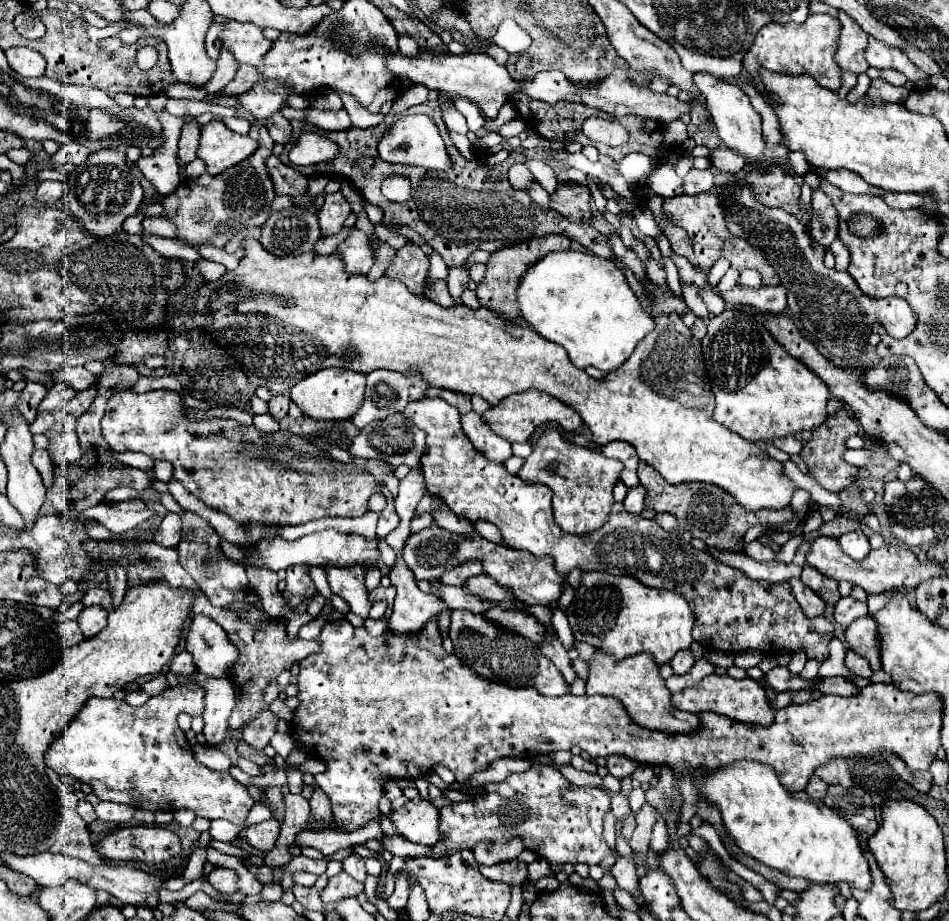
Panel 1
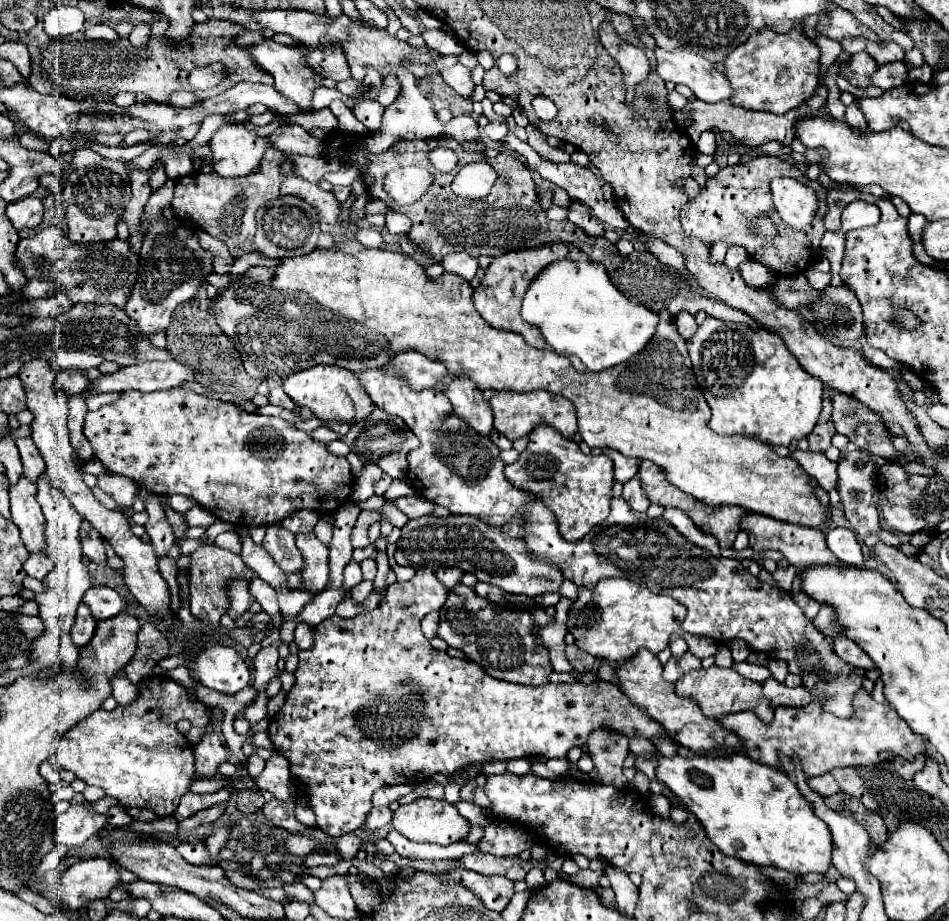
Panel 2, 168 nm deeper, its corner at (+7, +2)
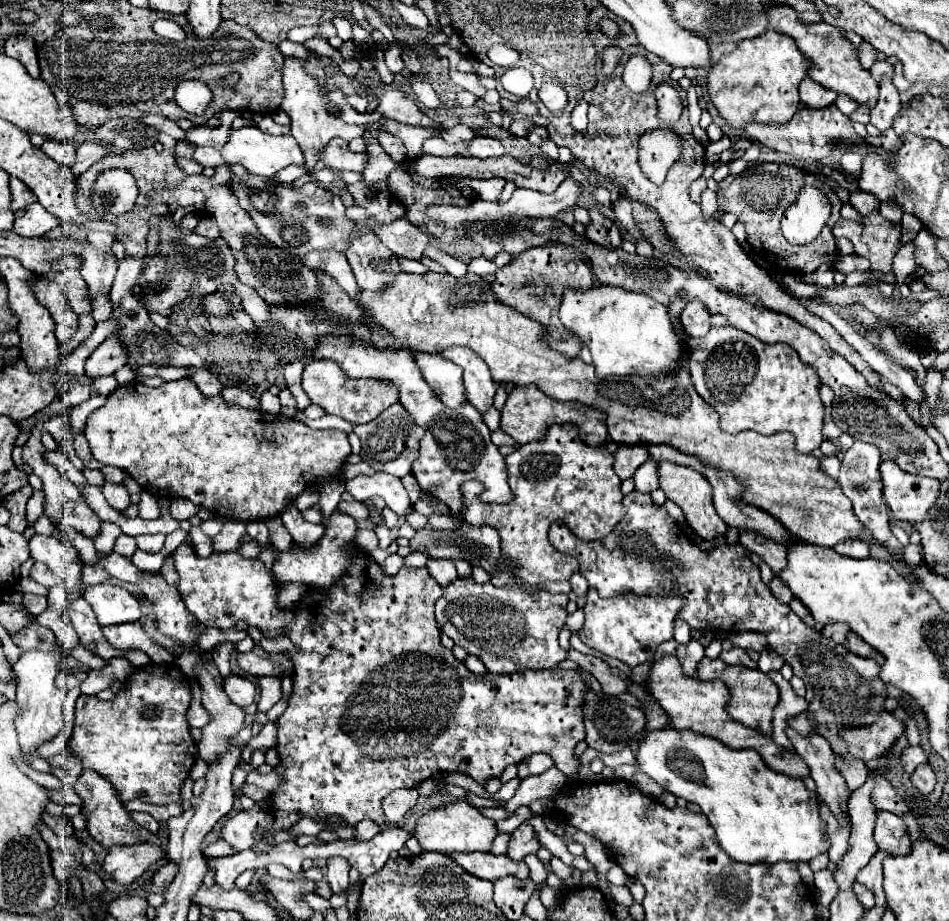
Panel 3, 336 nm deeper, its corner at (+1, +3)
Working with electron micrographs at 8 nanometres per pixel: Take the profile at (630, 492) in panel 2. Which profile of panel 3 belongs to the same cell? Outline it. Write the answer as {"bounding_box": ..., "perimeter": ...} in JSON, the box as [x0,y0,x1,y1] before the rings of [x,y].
{"bounding_box":[633,460,659,492],"perimeter":[[[647,460],[645,464],[641,464],[633,476],[635,480],[635,488],[639,492],[653,492],[659,488],[659,474],[657,474],[657,462],[655,460]]]}

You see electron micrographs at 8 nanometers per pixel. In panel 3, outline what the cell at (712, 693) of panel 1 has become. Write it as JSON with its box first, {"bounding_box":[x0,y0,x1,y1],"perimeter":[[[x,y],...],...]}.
{"bounding_box":[697,658,779,736],"perimeter":[[[703,658],[697,666],[697,678],[701,680],[723,680],[731,692],[731,700],[727,704],[727,712],[731,714],[731,718],[735,718],[737,722],[761,732],[763,736],[771,736],[771,716],[773,716],[773,708],[779,702],[779,690],[773,684],[771,678],[767,678],[767,674],[763,674],[757,668],[747,668],[747,666],[729,666],[723,660],[711,660],[711,658]]]}

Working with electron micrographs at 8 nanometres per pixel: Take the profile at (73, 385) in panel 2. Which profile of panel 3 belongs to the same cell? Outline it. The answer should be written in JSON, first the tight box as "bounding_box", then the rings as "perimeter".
{"bounding_box":[85,336,129,378],"perimeter":[[[109,336],[101,346],[95,348],[95,352],[85,362],[85,374],[89,378],[99,376],[111,376],[117,368],[125,366],[129,362],[127,346],[117,336]]]}

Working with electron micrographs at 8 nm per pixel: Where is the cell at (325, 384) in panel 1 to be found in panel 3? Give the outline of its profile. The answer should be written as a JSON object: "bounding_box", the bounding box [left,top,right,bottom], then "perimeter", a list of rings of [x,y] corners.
{"bounding_box":[303,360,397,424],"perimeter":[[[313,360],[305,366],[303,372],[303,390],[311,398],[313,404],[321,406],[327,414],[339,416],[351,424],[365,424],[377,418],[385,408],[397,402],[397,386],[389,386],[389,382],[377,382],[373,378],[353,380],[331,360]]]}

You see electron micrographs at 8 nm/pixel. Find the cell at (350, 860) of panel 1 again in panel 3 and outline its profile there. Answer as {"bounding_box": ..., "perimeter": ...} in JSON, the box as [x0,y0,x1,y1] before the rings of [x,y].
{"bounding_box":[355,820,381,840],"perimeter":[[[363,820],[363,822],[359,822],[359,824],[355,826],[355,832],[357,832],[357,838],[359,838],[359,840],[369,840],[369,838],[373,838],[375,834],[381,832],[381,826],[375,824],[373,820]]]}

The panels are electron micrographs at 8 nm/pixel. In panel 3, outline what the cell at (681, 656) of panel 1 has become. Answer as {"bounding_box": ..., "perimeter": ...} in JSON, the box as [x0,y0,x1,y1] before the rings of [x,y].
{"bounding_box":[675,618,691,644],"perimeter":[[[681,618],[675,620],[675,640],[677,640],[679,644],[687,644],[687,642],[691,640],[691,628],[689,628],[687,622],[681,620]]]}

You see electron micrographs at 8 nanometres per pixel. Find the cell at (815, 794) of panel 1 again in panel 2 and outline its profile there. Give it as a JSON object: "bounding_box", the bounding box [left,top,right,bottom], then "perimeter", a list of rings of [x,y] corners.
{"bounding_box":[809,773,839,797],"perimeter":[[[827,773],[827,775],[819,775],[819,777],[809,779],[809,787],[811,787],[815,793],[823,795],[823,797],[833,795],[833,793],[839,791],[839,785],[835,783],[835,779],[833,779],[829,773]]]}

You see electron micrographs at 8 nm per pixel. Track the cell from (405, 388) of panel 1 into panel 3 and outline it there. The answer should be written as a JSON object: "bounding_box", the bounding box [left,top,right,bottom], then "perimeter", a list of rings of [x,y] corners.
{"bounding_box":[415,354,465,408],"perimeter":[[[417,354],[415,362],[427,380],[427,384],[433,388],[437,398],[447,408],[463,406],[465,400],[465,386],[461,382],[463,374],[461,368],[453,362],[447,362],[439,354]]]}

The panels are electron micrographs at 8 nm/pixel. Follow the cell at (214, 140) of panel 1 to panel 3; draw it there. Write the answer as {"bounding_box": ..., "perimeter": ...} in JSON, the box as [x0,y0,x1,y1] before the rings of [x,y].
{"bounding_box":[221,126,305,178],"perimeter":[[[245,126],[241,130],[231,130],[229,142],[221,150],[221,156],[227,164],[241,164],[249,172],[265,176],[265,178],[271,178],[273,174],[277,174],[279,170],[283,170],[289,164],[305,164],[303,152],[293,136],[273,136],[273,134],[267,134],[267,132],[263,132],[259,128],[251,128],[251,126]]]}

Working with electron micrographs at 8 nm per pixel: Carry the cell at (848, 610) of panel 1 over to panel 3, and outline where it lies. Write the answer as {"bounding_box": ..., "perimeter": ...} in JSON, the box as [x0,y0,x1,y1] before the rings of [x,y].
{"bounding_box":[821,624,851,644],"perimeter":[[[827,624],[823,630],[821,630],[821,634],[825,636],[825,638],[831,638],[831,640],[835,640],[835,642],[839,642],[839,644],[845,644],[847,642],[847,634],[849,634],[851,630],[849,630],[849,626],[845,626],[845,624]]]}

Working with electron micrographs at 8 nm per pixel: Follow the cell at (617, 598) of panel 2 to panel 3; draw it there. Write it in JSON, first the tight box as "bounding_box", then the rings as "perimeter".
{"bounding_box":[579,588,683,668],"perimeter":[[[595,588],[587,592],[585,604],[585,624],[579,630],[579,638],[603,652],[605,656],[617,658],[619,662],[635,668],[647,660],[653,660],[653,654],[661,642],[673,638],[673,622],[683,606],[683,598],[661,598],[661,596],[635,596],[635,594],[617,594],[613,598],[601,598]]]}

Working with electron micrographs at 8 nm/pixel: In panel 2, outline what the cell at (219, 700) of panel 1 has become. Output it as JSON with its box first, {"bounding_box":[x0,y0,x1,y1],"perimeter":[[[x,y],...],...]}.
{"bounding_box":[193,731,227,775],"perimeter":[[[205,731],[203,739],[193,747],[195,751],[195,765],[201,775],[213,775],[219,767],[219,763],[227,761],[227,749],[223,747],[221,737],[215,737],[215,733]]]}

